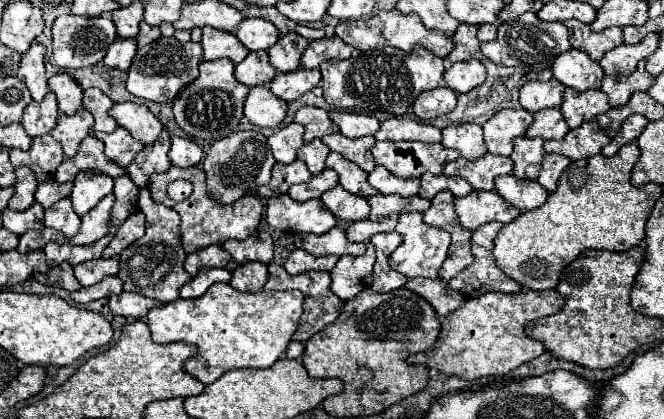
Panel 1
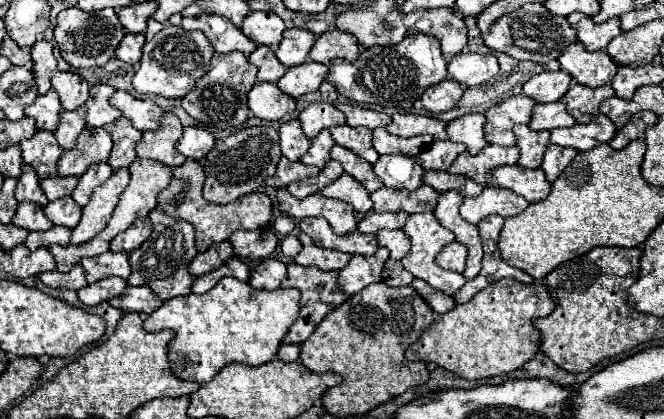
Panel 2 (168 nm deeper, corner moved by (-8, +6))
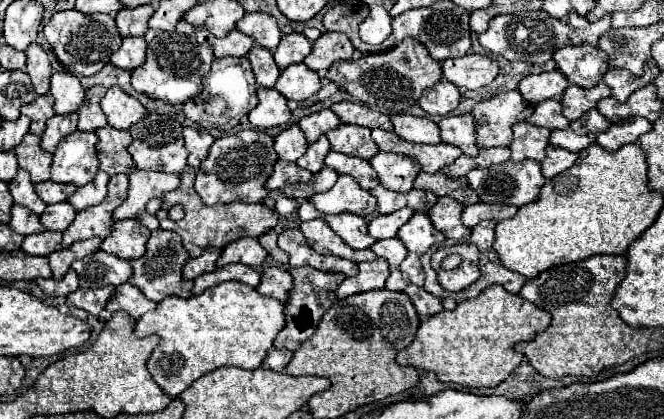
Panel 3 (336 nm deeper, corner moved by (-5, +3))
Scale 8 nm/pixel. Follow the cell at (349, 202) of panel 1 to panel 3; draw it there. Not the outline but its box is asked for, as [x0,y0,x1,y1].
[310,176,376,216]

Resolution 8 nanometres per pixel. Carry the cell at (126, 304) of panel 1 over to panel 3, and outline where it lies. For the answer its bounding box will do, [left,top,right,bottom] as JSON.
[106,284,156,320]

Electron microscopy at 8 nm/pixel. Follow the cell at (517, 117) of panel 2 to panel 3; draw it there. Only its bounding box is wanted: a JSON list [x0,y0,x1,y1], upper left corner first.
[472,90,534,146]

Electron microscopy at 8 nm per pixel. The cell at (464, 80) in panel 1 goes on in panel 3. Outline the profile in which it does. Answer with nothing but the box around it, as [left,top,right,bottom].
[442,54,498,90]

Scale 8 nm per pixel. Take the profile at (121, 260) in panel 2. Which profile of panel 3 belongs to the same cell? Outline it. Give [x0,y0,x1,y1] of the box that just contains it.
[72,250,132,288]

